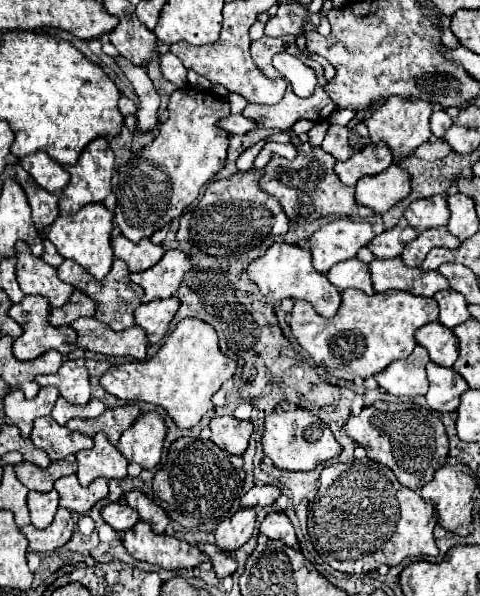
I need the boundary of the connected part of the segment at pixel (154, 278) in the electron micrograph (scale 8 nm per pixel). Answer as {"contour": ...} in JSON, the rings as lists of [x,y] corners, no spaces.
{"contour":[[[166,250],[160,262],[156,262],[152,268],[144,272],[130,274],[130,280],[144,288],[142,302],[150,302],[158,298],[172,298],[190,270],[192,270],[192,260],[186,252]]]}

